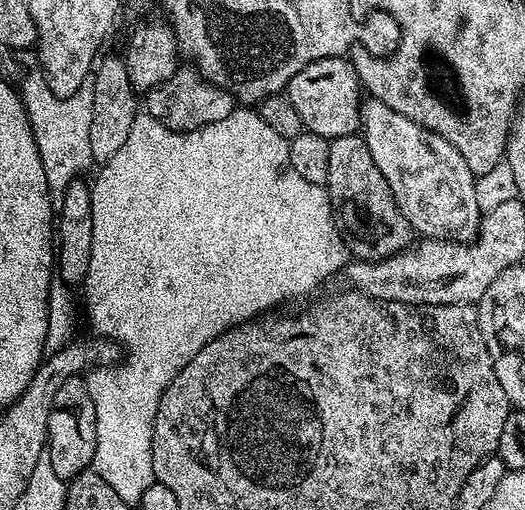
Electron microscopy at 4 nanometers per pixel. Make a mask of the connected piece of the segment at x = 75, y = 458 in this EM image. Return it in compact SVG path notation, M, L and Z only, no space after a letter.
M82 377L65 380L65 384L57 388L57 396L53 396L45 457L57 476L70 480L94 463L96 448L97 412L93 408L93 396L89 396L89 388Z

